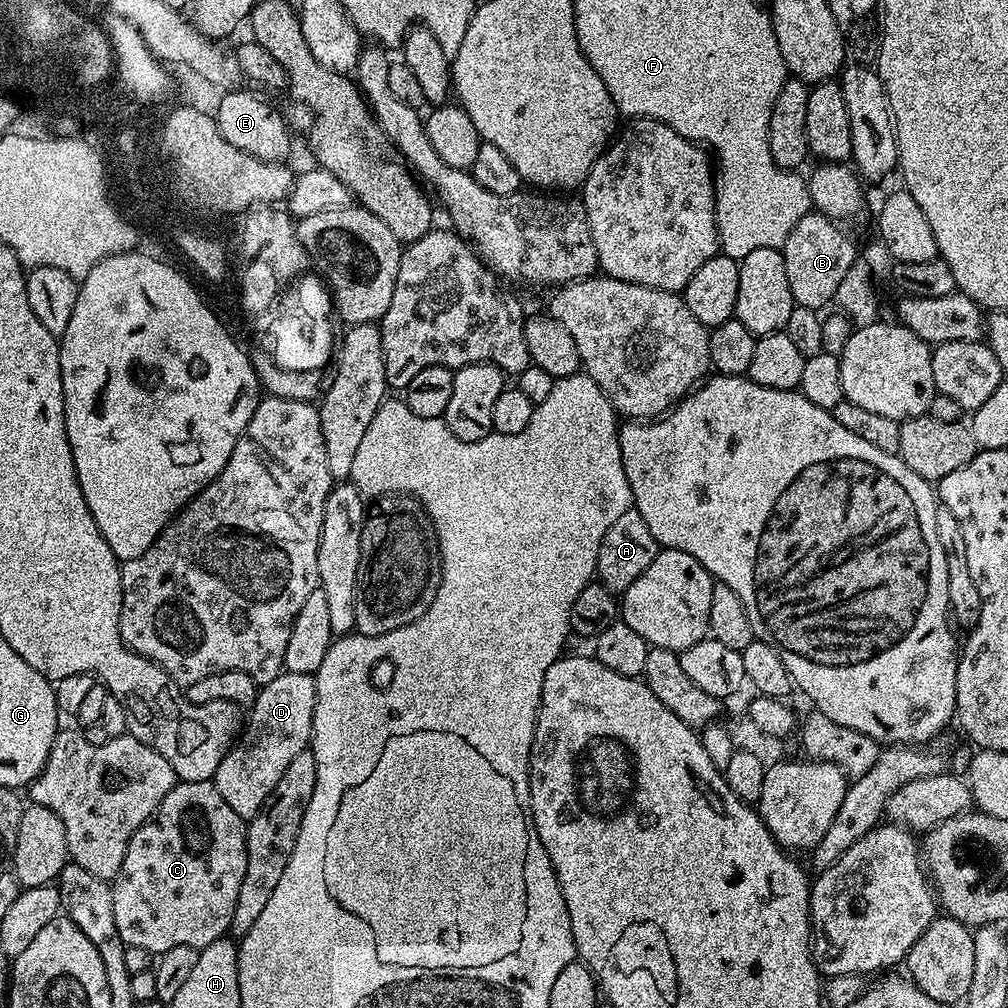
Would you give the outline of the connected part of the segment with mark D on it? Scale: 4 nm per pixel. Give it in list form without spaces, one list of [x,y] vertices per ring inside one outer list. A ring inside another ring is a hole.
[[[287,670],[257,691],[246,712],[246,723],[233,743],[232,749],[222,758],[214,783],[218,794],[226,798],[230,810],[246,822],[260,813],[268,796],[278,786],[278,778],[286,774],[286,766],[312,743],[312,723],[316,705],[316,677]]]

